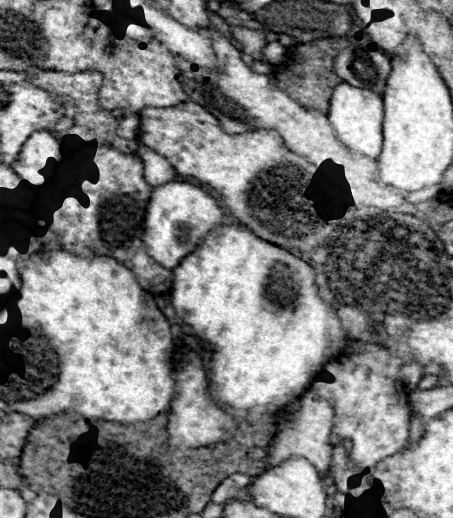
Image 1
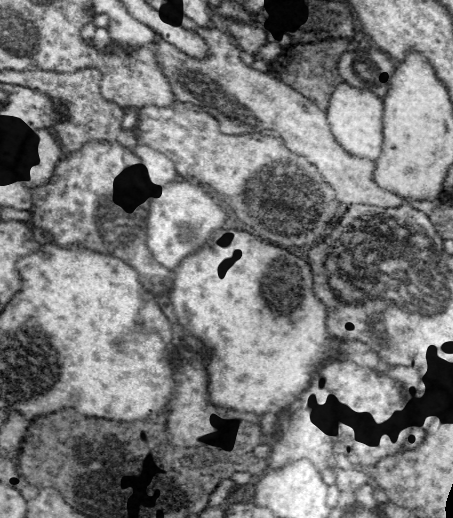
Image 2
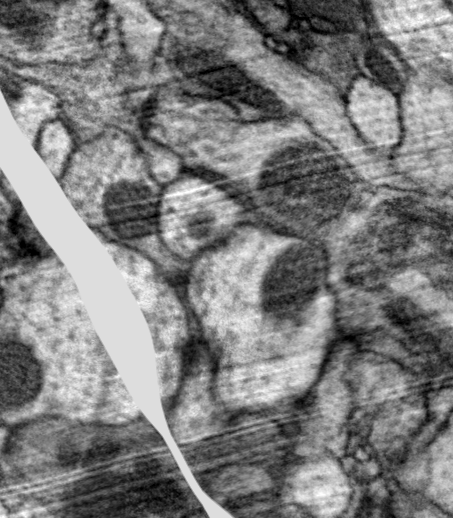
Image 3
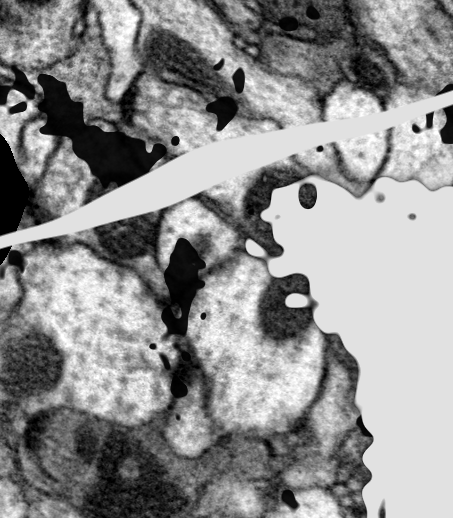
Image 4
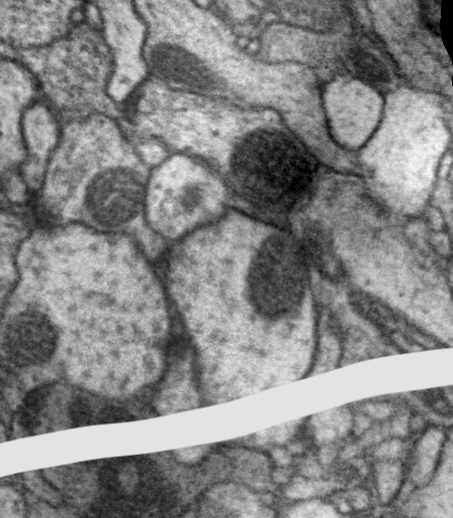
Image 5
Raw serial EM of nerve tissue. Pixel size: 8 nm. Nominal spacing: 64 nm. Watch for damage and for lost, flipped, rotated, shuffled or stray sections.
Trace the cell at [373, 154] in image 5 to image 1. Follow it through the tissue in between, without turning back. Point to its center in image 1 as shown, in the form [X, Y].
[419, 122]

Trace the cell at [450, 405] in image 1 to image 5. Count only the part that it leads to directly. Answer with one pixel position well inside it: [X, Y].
[421, 465]

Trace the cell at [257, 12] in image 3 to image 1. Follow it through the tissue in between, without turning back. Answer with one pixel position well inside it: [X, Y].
[253, 43]

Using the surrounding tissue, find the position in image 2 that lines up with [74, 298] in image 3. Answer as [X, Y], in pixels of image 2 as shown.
[94, 286]

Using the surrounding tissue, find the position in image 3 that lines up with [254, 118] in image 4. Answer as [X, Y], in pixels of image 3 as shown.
[285, 117]

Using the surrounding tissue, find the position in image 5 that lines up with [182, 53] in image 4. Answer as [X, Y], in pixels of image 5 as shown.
[189, 65]

